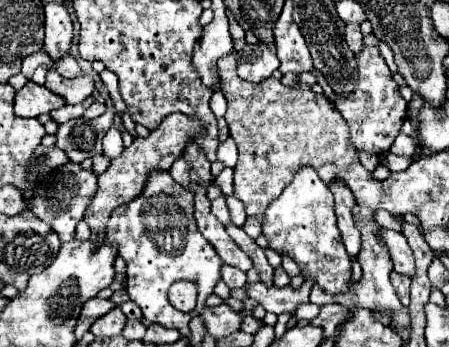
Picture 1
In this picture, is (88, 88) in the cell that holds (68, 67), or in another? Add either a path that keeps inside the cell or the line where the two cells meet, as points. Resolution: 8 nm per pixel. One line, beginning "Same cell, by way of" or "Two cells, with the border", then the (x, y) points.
Two cells, with the border (54, 73), (62, 75), (64, 76), (64, 78), (71, 79), (79, 78), (81, 75), (83, 75), (83, 73)

